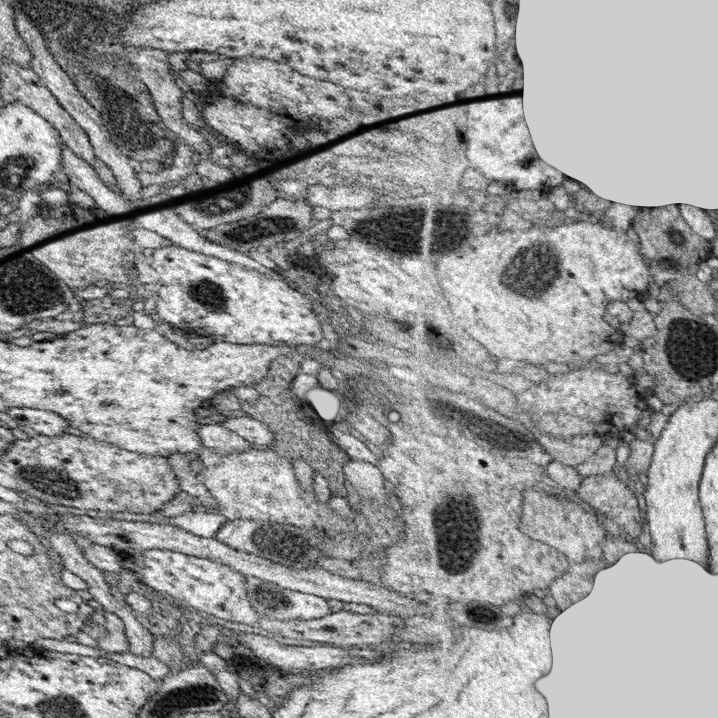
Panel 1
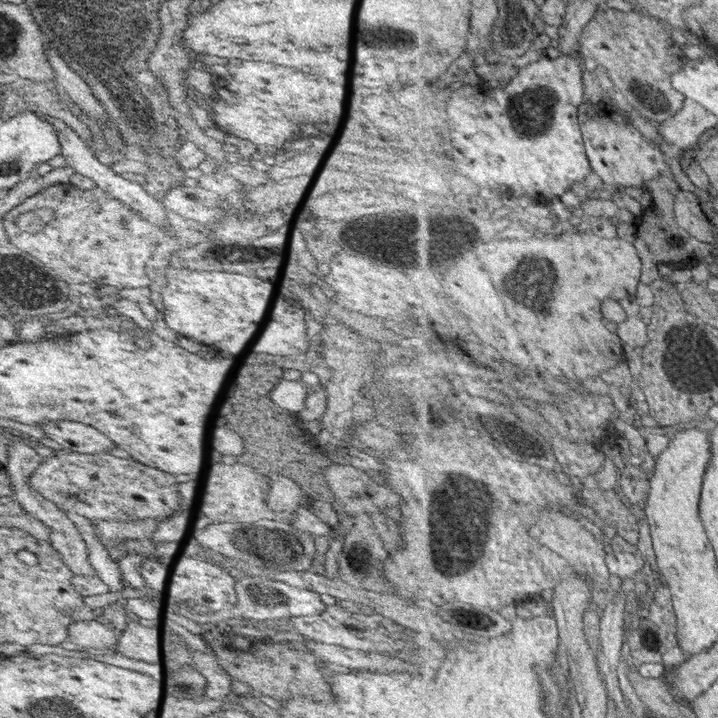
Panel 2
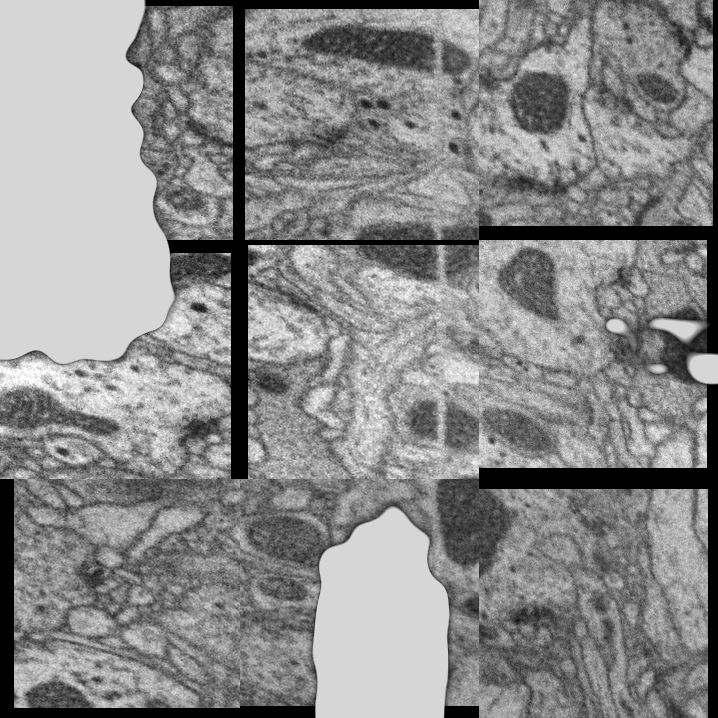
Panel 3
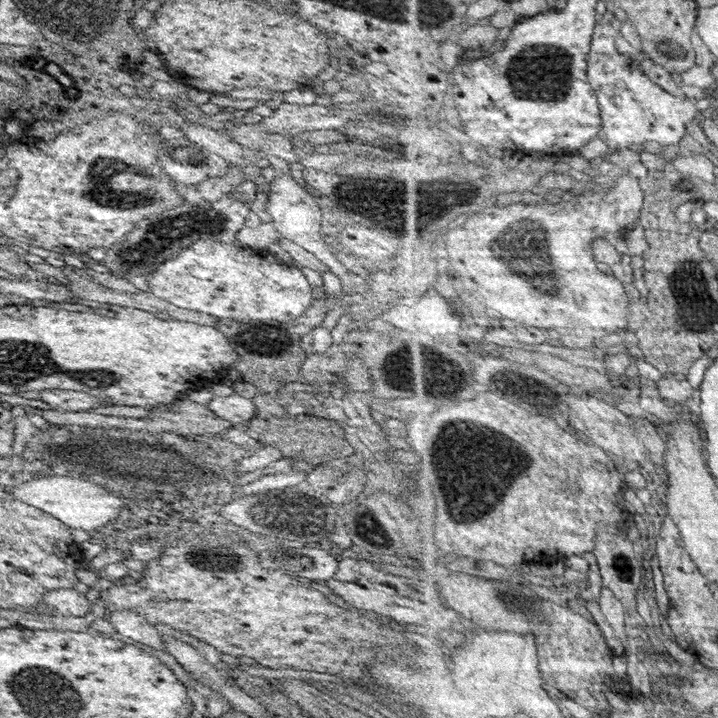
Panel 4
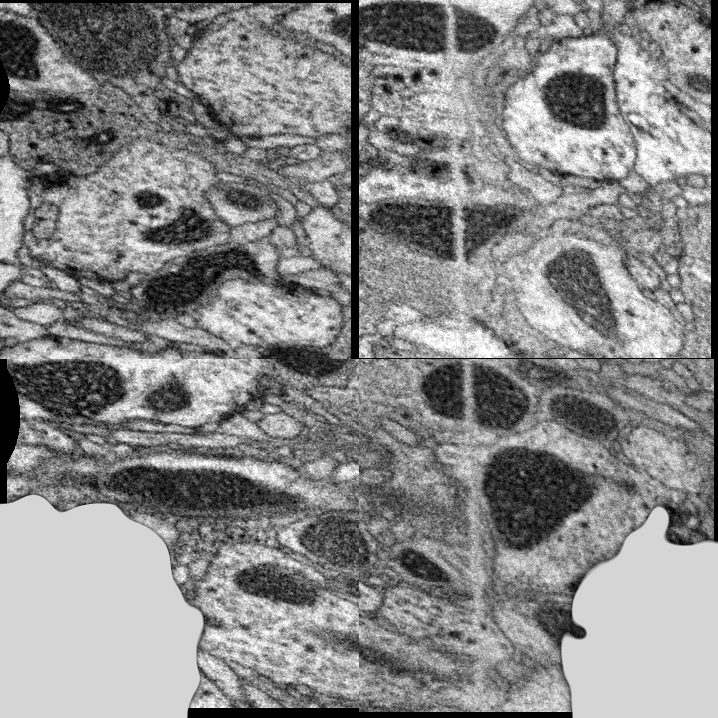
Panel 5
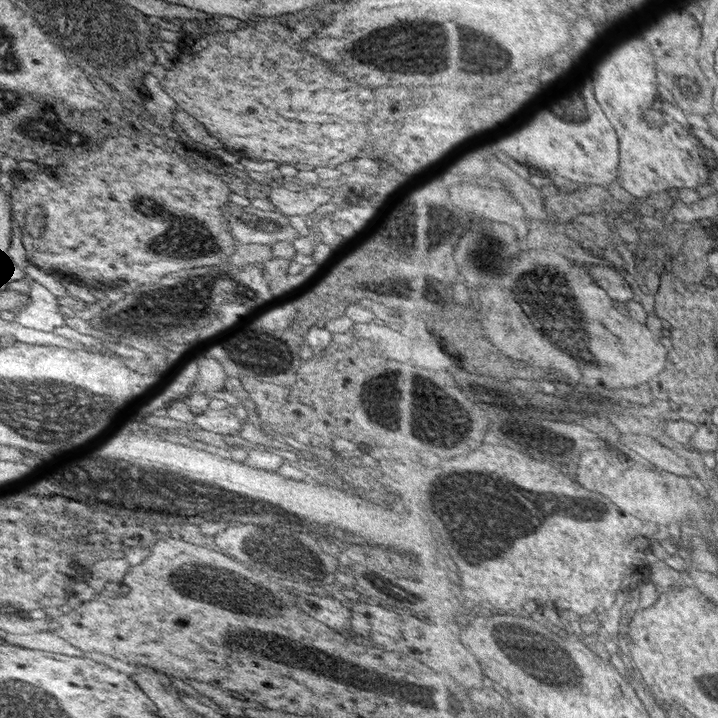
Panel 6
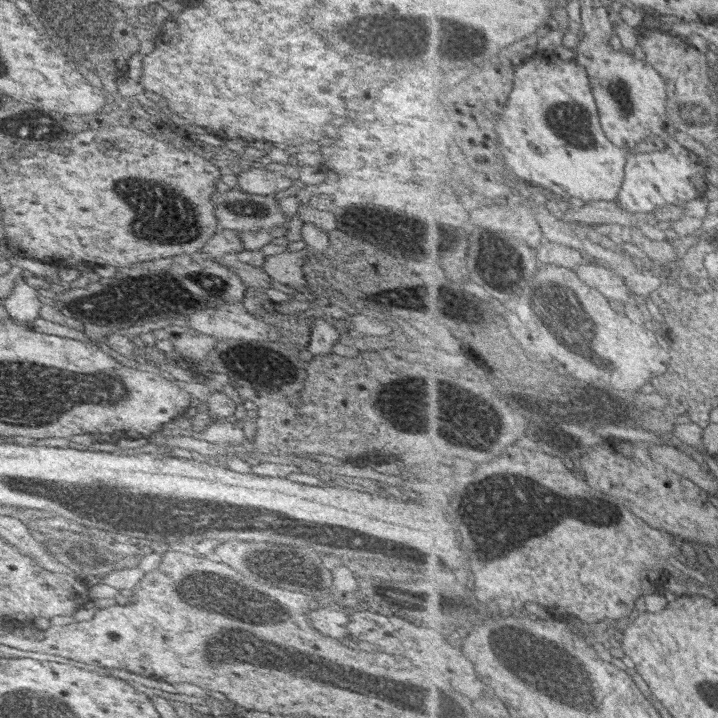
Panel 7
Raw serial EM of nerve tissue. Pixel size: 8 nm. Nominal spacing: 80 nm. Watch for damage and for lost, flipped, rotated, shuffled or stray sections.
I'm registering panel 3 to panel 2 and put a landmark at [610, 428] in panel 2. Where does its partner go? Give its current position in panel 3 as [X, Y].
[602, 418]

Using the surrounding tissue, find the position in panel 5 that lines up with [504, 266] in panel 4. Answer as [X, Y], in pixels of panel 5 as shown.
[555, 292]

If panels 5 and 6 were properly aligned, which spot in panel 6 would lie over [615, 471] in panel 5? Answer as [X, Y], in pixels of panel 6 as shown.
[566, 495]

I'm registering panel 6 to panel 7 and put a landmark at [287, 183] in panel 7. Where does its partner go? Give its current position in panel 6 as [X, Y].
[310, 204]

